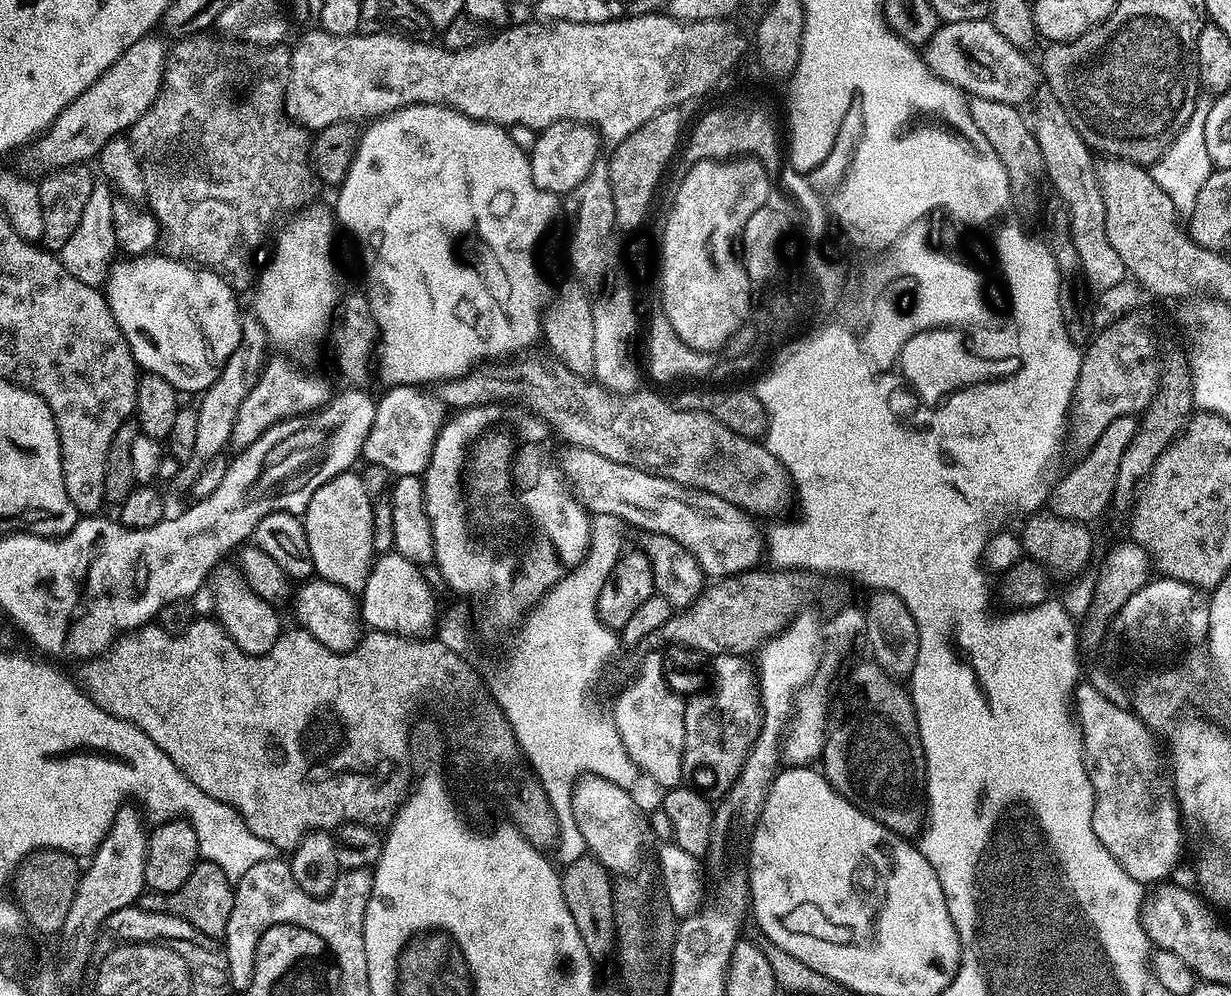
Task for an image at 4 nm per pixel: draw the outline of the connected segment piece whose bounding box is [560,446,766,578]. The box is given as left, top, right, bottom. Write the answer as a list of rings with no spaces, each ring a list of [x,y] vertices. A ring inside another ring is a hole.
[[[568,446],[563,449],[564,457],[560,464],[564,467],[563,479],[575,497],[581,508],[598,516],[614,516],[617,521],[633,524],[640,528],[641,533],[653,532],[654,534],[666,534],[666,538],[674,538],[698,562],[705,577],[723,578],[725,576],[737,576],[739,572],[747,572],[755,569],[760,560],[760,555],[765,555],[766,540],[762,535],[755,519],[742,511],[738,506],[718,498],[714,494],[699,492],[697,488],[683,488],[672,480],[661,476],[652,476],[648,472],[638,470],[634,466],[626,466],[622,462],[610,462],[610,458],[602,458],[602,454],[594,454],[594,450]]]

